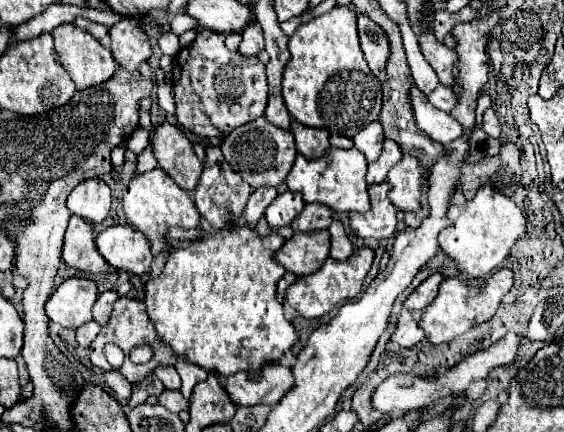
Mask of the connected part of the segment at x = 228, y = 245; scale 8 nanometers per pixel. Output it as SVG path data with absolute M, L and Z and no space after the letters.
M242 226L232 232L208 234L186 250L170 252L164 270L154 280L146 282L144 304L158 338L172 348L176 356L184 356L188 362L198 364L210 374L246 372L248 378L256 378L264 364L280 362L284 352L292 350L298 342L294 326L286 320L284 308L276 300L276 282L286 272L284 266L274 260L282 244L284 238L280 234L258 236L252 228Z

